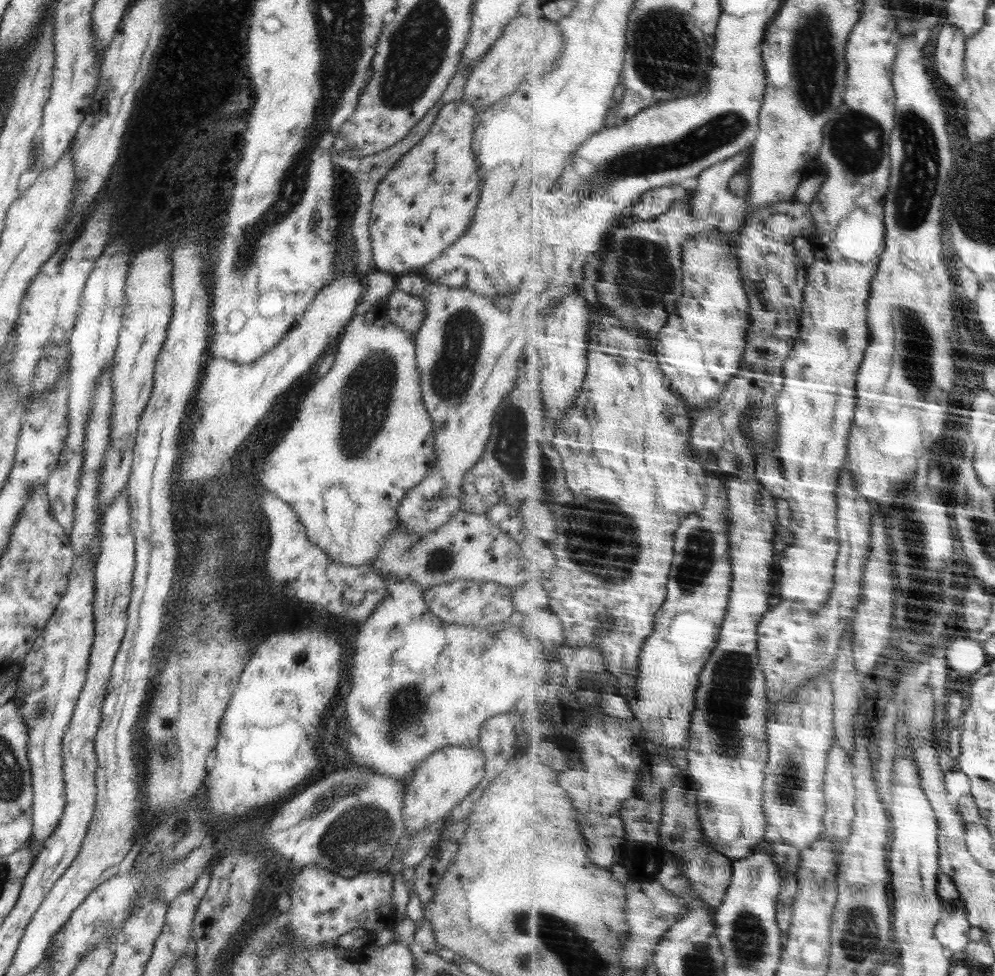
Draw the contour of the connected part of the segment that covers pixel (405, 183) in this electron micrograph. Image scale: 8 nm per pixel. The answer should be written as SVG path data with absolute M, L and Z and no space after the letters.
M464 101L444 104L428 134L379 182L368 223L378 270L416 273L470 228L480 203L480 175L473 149L476 114L475 108Z

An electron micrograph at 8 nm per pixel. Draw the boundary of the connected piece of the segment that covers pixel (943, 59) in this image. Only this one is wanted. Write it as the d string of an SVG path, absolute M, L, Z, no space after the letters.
M946 20L936 43L935 60L940 77L950 87L957 89L966 78L967 42L966 33L958 25Z

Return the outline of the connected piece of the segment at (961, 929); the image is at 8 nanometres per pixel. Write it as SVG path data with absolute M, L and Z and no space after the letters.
M954 912L938 926L940 942L953 953L965 951L972 940L970 938L972 923L968 915L964 912Z

